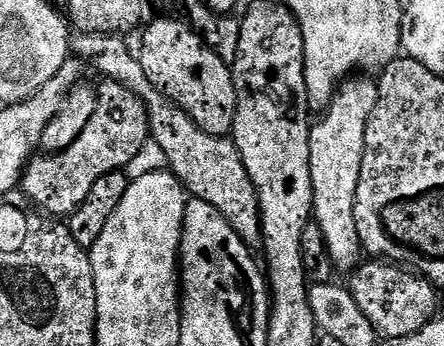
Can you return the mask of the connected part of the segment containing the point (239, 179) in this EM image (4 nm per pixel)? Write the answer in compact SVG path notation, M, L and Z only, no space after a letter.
M76 33L71 39L71 54L79 60L92 58L95 61L96 68L104 74L104 79L129 88L147 105L147 125L150 141L161 144L161 150L165 152L167 157L168 167L171 173L182 182L184 191L191 198L200 198L205 200L205 204L213 204L213 208L217 208L217 212L221 212L221 216L225 216L229 228L233 228L233 232L237 232L237 236L241 236L241 240L252 252L262 251L263 225L259 215L257 192L253 188L253 180L249 180L249 172L245 172L245 164L241 160L234 141L230 137L213 136L209 132L197 128L197 124L193 124L193 120L189 120L189 116L183 109L166 101L163 94L157 92L157 88L153 88L153 84L149 84L149 80L141 68L138 57L133 53L132 47L130 50L123 42L126 41L122 37L113 34Z

